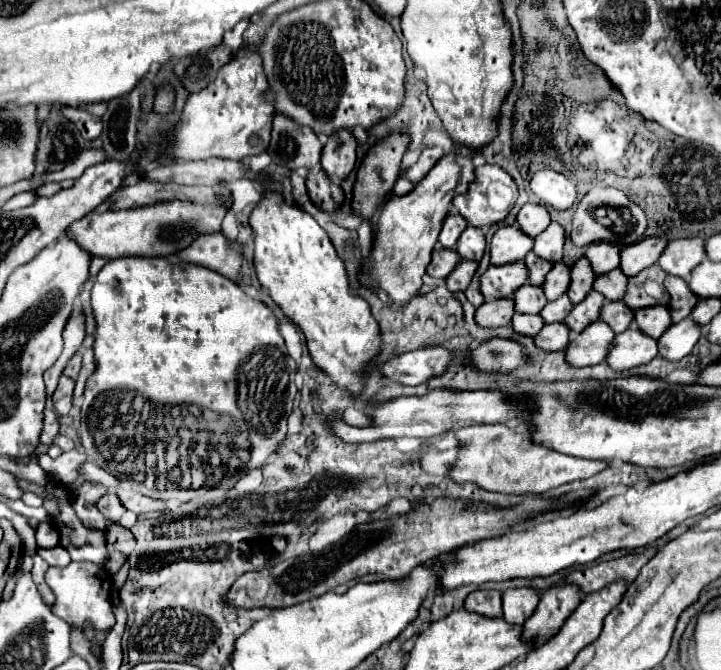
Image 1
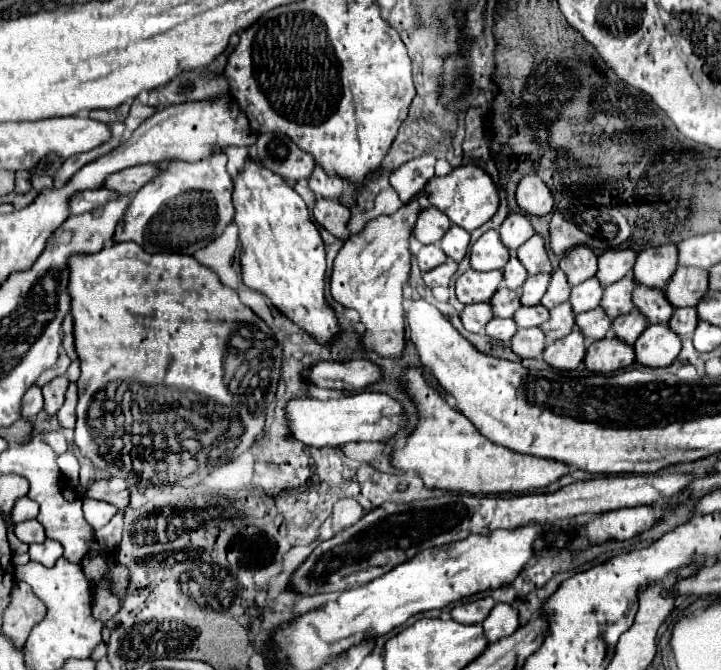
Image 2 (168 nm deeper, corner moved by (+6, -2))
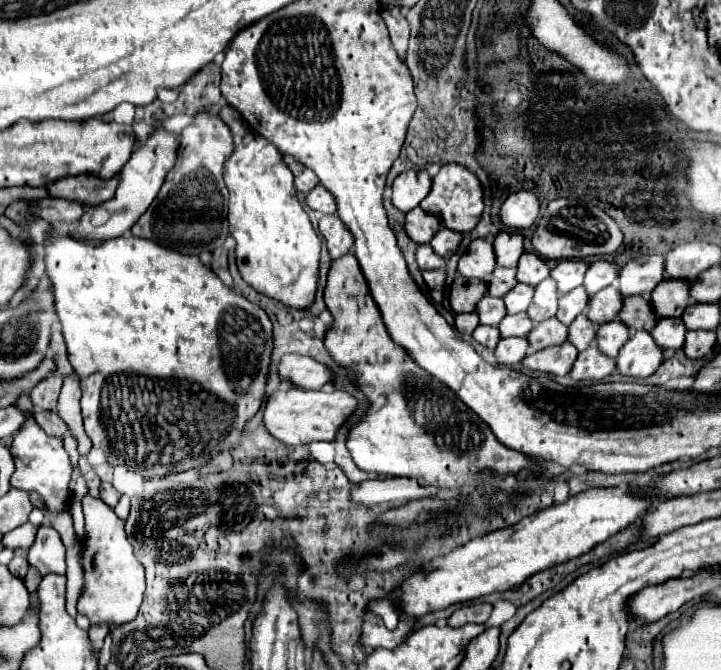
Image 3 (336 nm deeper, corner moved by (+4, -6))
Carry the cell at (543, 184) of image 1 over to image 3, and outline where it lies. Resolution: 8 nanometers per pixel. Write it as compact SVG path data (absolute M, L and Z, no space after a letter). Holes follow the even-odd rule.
M520 190L510 194L500 206L500 222L510 230L530 228L540 212L540 202L532 192Z

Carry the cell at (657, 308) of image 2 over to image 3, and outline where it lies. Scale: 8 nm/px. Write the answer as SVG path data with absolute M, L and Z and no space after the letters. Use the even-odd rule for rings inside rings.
M626 296L624 306L618 318L632 330L650 332L656 324L656 314L652 312L652 304L648 304L646 296Z

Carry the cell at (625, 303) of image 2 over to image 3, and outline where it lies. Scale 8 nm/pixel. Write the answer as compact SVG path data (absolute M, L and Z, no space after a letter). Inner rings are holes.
M608 286L608 288L600 290L596 296L590 298L590 314L588 314L588 318L592 322L596 322L596 324L610 322L610 320L614 320L618 316L620 304L622 304L620 292L616 292L614 286Z

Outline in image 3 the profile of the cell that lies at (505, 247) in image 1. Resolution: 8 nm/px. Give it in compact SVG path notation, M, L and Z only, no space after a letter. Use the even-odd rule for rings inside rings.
M476 238L470 242L468 250L458 260L458 274L464 278L480 278L488 280L492 270L496 268L492 242L486 238Z

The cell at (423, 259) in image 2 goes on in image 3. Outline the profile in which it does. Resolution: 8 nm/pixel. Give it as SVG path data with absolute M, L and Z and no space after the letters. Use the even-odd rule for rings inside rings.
M420 244L416 250L416 262L420 266L420 270L436 270L436 268L444 268L446 260L436 256L436 252L432 252L430 244Z

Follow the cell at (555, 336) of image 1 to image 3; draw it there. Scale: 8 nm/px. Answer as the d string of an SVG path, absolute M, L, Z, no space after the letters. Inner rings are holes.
M502 338L494 350L496 364L500 366L512 366L518 364L528 352L526 338Z

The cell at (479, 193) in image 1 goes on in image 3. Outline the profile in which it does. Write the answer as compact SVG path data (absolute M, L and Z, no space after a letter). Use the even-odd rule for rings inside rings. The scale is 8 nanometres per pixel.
M454 162L452 164L444 164L440 168L440 172L434 176L432 190L422 200L420 208L430 212L430 214L436 214L444 228L450 228L450 230L456 230L456 232L470 232L478 224L480 214L484 210L482 184L478 182L478 178L466 166L454 164Z

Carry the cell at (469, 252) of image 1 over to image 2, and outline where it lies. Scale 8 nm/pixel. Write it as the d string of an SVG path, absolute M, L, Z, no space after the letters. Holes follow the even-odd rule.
M454 224L450 232L446 232L446 236L440 240L440 248L446 252L446 256L454 258L456 262L462 262L462 258L468 254L468 244L470 244L470 234Z

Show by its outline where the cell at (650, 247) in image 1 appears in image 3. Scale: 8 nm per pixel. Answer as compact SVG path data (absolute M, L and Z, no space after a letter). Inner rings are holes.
M614 262L590 264L590 268L586 270L586 278L584 278L584 288L588 296L594 296L598 290L610 286L610 282L616 280L616 272L618 272L618 266Z

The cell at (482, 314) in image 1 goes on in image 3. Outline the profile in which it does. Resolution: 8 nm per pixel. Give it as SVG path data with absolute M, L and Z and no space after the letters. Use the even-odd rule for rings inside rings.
M476 312L472 314L456 314L454 316L454 326L460 334L466 334L470 336L470 332L478 326L478 318L476 318Z

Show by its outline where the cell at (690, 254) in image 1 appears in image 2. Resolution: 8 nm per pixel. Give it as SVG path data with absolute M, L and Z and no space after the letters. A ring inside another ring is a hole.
M664 244L656 248L644 248L634 264L634 278L638 284L664 288L678 268L678 248L674 244Z

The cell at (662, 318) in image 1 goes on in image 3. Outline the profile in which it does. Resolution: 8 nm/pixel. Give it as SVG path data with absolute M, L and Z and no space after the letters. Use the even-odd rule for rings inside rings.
M620 320L602 324L596 332L598 350L610 358L616 358L616 352L620 352L620 348L628 338L630 338L630 332L628 328L624 328L624 324L620 324Z

